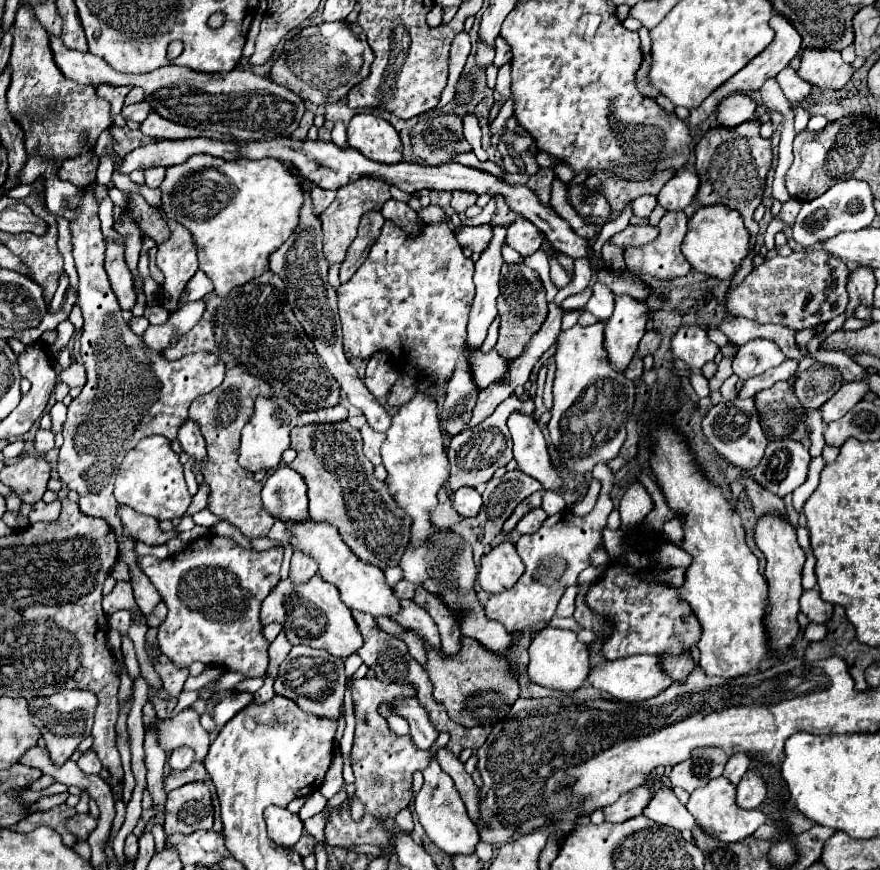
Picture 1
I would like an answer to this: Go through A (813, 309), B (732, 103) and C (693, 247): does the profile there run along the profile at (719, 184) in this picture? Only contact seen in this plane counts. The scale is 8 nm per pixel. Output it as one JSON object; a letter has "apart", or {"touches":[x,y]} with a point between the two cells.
{"A":{"touches":[743,279]},"B":{"touches":[733,126]},"C":{"touches":[744,226]}}

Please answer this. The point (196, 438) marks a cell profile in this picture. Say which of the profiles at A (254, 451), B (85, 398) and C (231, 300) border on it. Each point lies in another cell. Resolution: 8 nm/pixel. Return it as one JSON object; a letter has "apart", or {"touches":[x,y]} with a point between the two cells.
{"A":"apart","B":{"touches":[180,427]},"C":{"touches":[200,433]}}

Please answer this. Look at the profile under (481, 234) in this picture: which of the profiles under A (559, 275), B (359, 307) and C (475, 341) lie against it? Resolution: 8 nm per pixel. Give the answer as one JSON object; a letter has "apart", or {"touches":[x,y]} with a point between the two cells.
{"A":"apart","B":{"touches":[457,240]},"C":{"touches":[490,240]}}

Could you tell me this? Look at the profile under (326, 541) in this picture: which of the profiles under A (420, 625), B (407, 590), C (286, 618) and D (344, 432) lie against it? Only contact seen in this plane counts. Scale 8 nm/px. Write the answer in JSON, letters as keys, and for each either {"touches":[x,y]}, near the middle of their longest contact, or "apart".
{"A":{"touches":[397,611]},"B":{"touches":[395,594]},"C":{"touches":[337,589]},"D":{"touches":[346,542]}}

